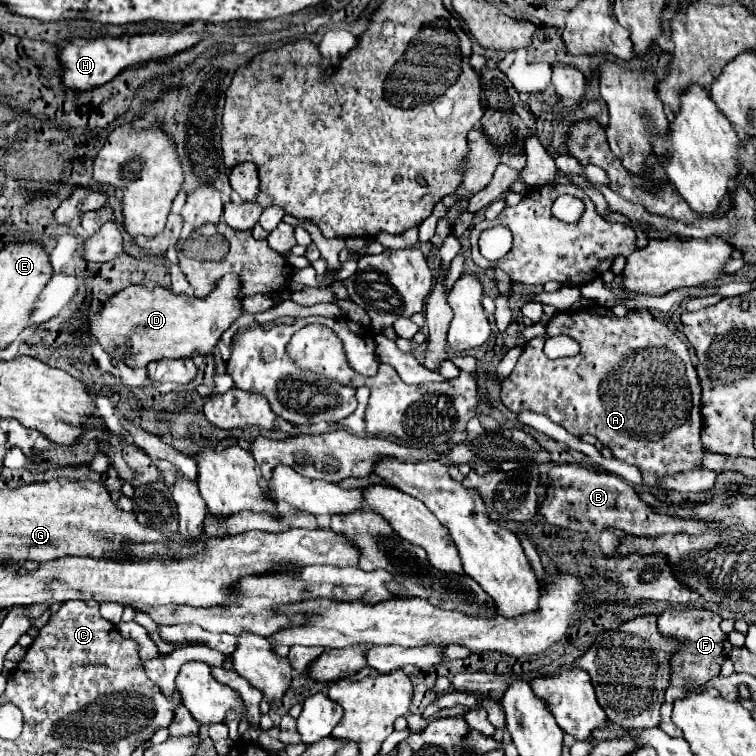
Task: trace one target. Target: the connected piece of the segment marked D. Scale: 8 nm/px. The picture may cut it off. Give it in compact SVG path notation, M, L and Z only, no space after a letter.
M224 275L208 297L198 299L174 293L168 287L132 285L110 297L98 315L90 315L90 339L98 339L112 359L124 359L128 367L146 367L150 361L208 355L222 333L242 313L242 281L238 275Z

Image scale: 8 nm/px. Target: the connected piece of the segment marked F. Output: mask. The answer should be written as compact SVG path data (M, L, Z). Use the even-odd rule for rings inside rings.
M666 609L658 617L660 633L664 637L676 639L680 647L684 647L676 651L674 657L670 657L670 671L672 671L670 685L682 687L684 681L694 685L704 685L716 675L720 675L720 667L728 659L728 651L732 649L728 635L720 629L720 621L722 621L720 615L706 609Z

